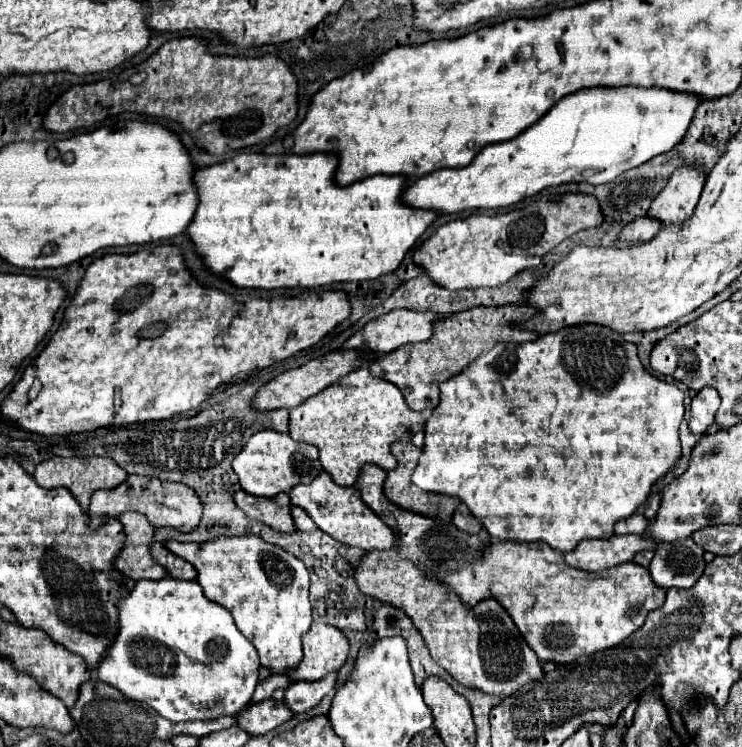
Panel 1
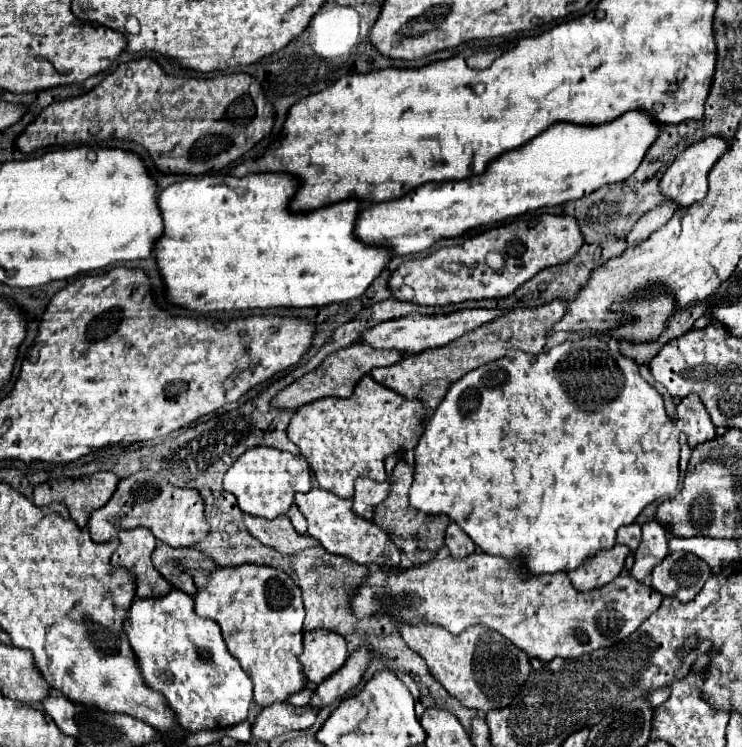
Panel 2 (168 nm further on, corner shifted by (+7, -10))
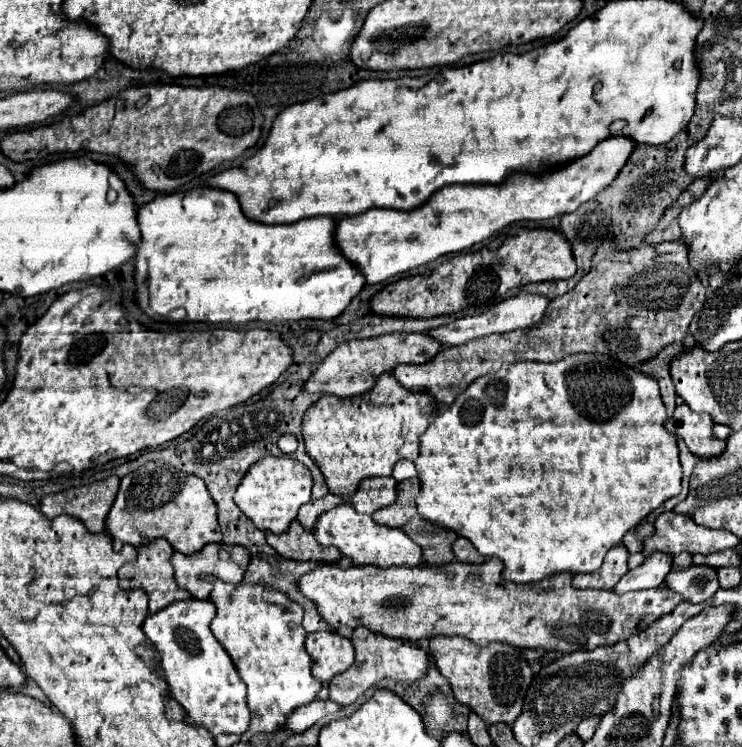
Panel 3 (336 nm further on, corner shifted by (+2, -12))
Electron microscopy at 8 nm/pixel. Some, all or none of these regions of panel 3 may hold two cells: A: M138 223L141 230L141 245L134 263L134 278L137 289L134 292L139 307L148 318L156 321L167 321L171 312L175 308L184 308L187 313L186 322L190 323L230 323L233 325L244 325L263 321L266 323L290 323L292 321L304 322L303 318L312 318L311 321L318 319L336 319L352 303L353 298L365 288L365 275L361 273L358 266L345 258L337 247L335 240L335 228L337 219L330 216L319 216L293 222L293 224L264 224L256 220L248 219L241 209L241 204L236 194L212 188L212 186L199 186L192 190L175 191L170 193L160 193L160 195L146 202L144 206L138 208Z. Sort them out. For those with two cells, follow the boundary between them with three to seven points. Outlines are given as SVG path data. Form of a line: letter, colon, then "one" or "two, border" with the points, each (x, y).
A: one

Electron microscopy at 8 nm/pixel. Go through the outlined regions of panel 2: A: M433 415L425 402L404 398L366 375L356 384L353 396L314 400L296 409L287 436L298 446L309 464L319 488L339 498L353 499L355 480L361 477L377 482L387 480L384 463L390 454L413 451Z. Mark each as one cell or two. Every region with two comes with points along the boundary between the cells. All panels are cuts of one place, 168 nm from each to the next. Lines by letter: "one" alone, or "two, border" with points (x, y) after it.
A: one

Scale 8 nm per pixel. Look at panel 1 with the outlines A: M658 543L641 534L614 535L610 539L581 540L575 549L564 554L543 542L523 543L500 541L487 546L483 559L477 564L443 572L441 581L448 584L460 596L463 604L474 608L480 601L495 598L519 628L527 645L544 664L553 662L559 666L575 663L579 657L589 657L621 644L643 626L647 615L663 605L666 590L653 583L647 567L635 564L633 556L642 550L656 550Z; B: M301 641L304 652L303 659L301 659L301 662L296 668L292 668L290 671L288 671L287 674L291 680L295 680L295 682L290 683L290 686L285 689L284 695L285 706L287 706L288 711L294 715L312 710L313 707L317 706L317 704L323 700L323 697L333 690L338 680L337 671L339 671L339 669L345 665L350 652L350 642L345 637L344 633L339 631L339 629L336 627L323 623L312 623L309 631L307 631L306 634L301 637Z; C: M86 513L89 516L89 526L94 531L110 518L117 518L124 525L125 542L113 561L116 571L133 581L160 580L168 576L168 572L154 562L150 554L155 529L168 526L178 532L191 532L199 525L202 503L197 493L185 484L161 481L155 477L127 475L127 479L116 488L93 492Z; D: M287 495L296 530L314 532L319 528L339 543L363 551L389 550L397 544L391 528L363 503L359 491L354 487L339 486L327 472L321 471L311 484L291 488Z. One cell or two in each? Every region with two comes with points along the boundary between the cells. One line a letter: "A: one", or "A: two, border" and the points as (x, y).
A: two, border (565, 554), (563, 558), (569, 564), (585, 571), (605, 570), (617, 563), (630, 561)
B: two, border (336, 673), (331, 672), (320, 679), (298, 679), (295, 681)
C: two, border (116, 517), (128, 510), (138, 511), (154, 529)
D: two, border (291, 506), (297, 505), (300, 507), (318, 527)

